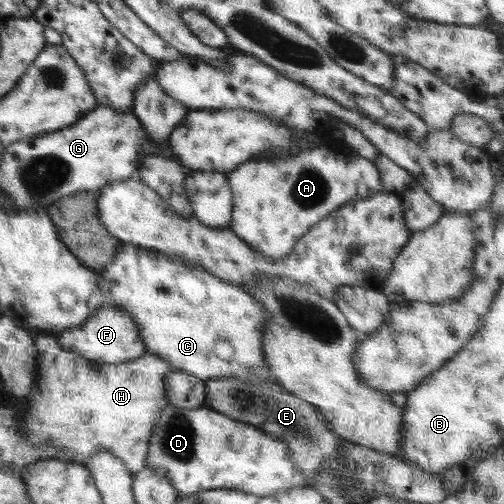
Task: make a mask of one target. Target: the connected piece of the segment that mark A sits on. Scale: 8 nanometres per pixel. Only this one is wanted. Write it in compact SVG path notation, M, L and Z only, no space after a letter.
M337 143L324 144L313 149L306 148L285 159L248 160L227 175L233 199L230 228L252 249L272 259L288 255L295 241L302 238L316 222L326 218L330 212L340 209L348 202L360 201L376 192L384 191L376 163L360 156L354 148Z

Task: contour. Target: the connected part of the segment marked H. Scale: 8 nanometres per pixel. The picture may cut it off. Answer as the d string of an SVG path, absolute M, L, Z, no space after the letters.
M56 334L51 336L38 336L34 340L38 349L38 380L36 388L32 390L31 406L21 417L21 428L27 434L29 444L33 446L55 446L55 448L67 448L72 451L70 462L84 464L92 457L92 453L98 449L108 449L112 454L121 458L129 472L133 475L147 467L148 449L156 422L161 418L161 413L171 403L166 398L164 378L166 374L175 372L174 365L156 355L145 353L144 356L133 361L109 363L100 359L86 358L72 351L66 351Z

